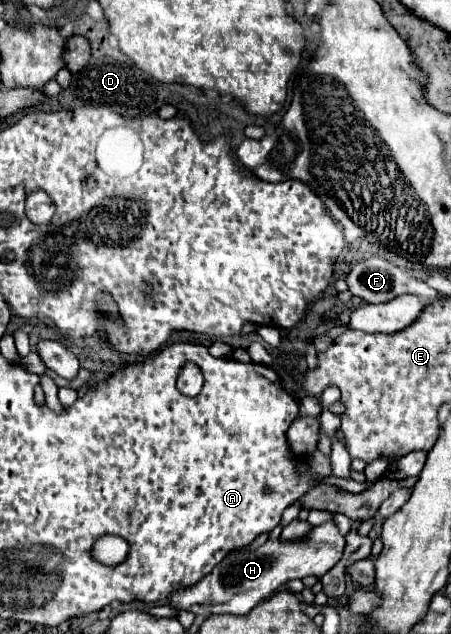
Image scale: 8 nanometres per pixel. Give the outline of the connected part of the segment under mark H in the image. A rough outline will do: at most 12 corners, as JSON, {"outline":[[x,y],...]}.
{"outline":[[334,522],[302,542],[240,548],[168,604],[246,614],[288,580],[324,576],[344,552]]}

